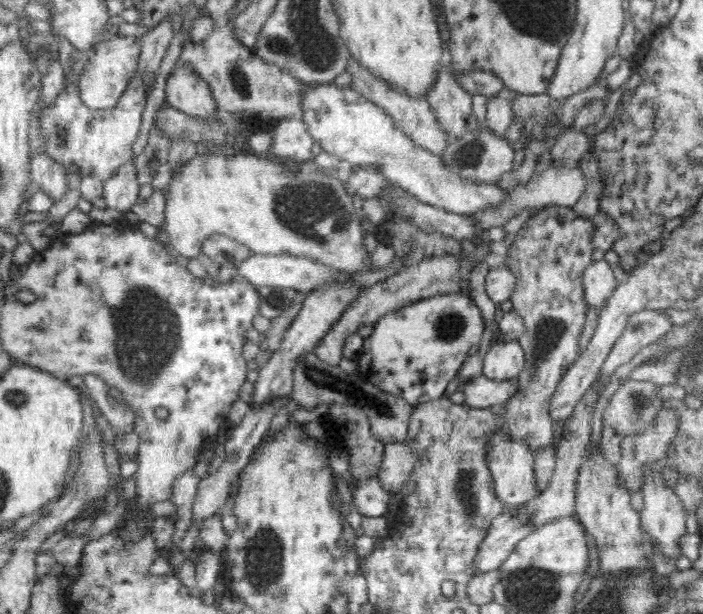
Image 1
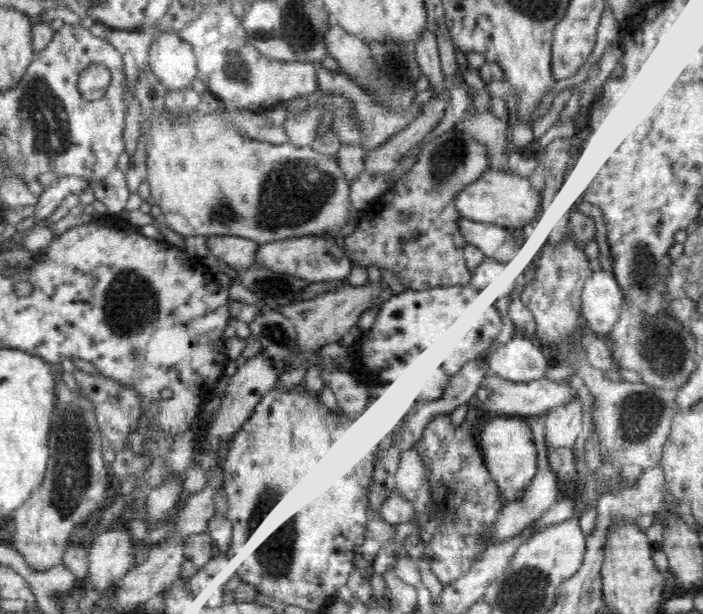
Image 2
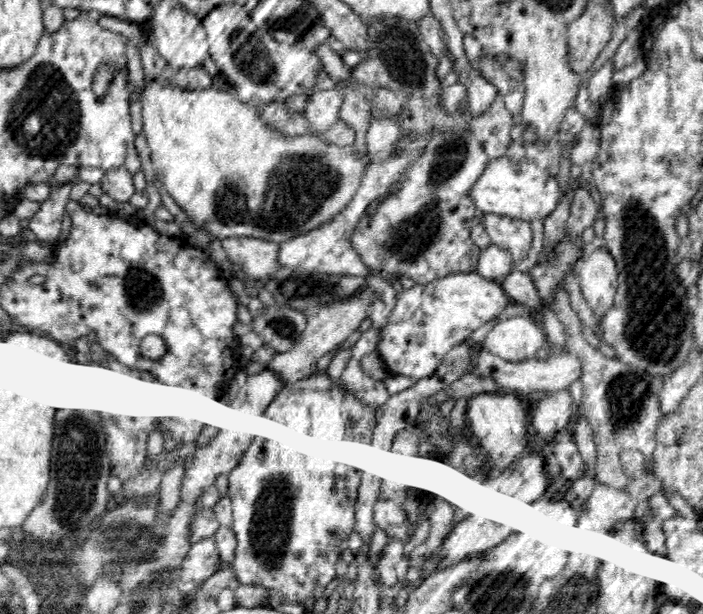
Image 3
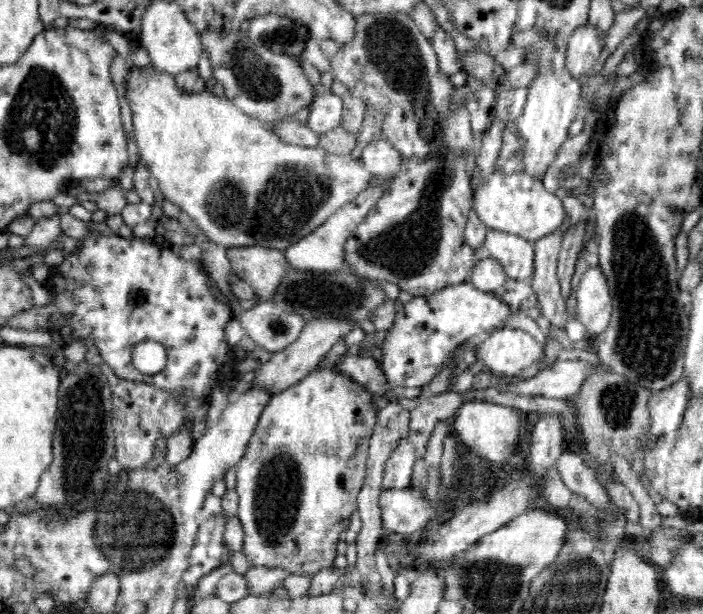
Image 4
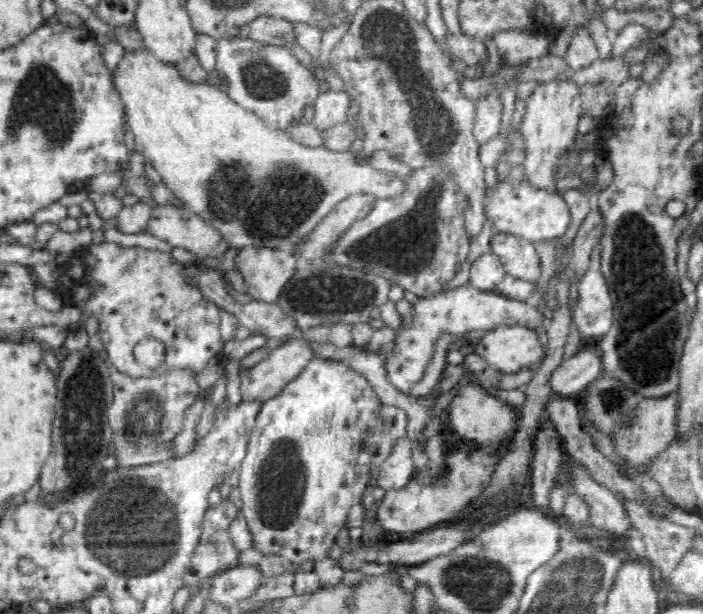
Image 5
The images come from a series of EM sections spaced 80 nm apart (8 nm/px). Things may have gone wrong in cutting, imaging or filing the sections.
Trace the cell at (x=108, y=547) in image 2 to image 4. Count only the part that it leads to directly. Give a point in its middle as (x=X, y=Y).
(x=104, y=594)

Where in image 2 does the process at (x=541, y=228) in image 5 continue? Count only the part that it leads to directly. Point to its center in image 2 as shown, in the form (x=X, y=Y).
(x=501, y=199)

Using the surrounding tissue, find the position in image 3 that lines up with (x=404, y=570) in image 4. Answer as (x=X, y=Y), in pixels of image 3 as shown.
(x=400, y=583)

